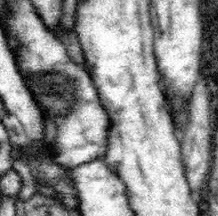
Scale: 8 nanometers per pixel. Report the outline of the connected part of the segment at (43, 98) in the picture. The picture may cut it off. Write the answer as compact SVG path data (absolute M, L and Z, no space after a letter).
M20 67L20 71L24 75L25 86L49 120L67 116L79 102L75 95L75 80L66 72L28 72L23 71L23 67Z

